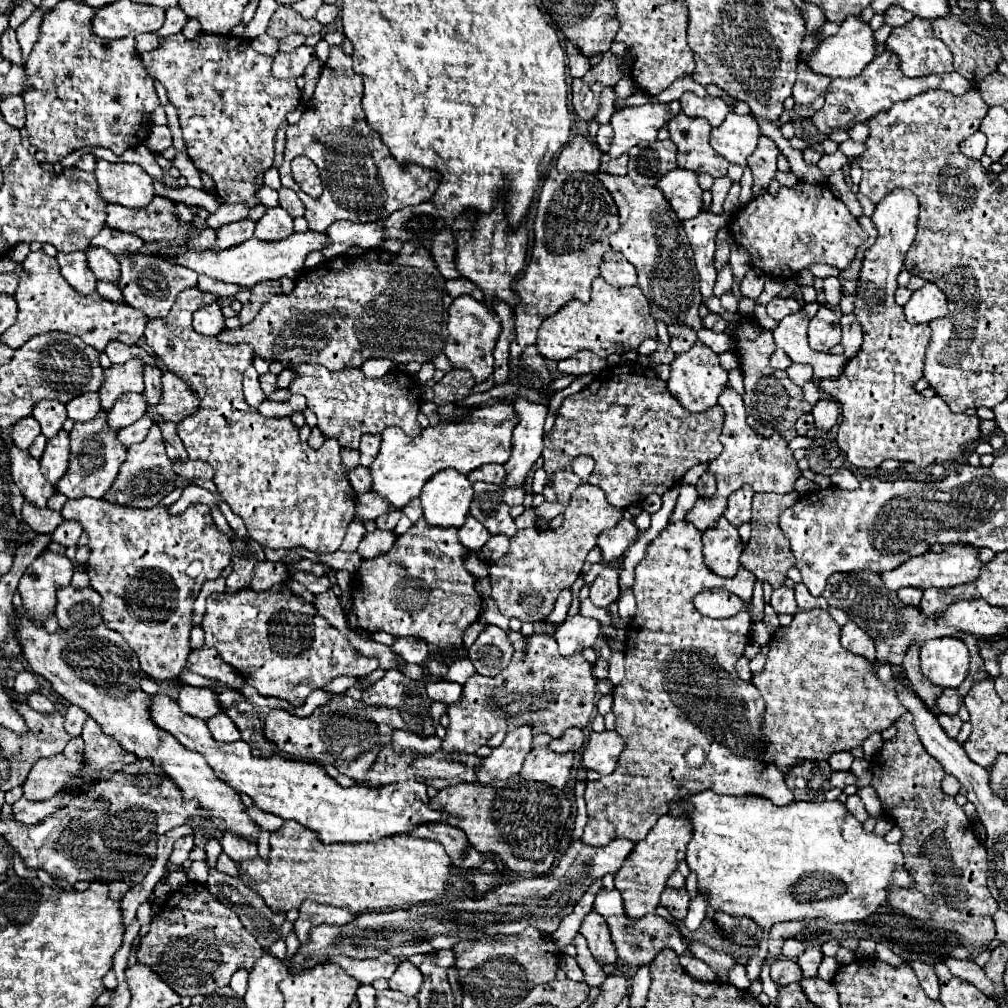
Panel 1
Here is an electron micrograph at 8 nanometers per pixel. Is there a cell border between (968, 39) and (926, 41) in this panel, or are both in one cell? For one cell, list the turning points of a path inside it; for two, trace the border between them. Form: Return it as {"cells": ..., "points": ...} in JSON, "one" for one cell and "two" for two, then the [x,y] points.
{"cells":"two","points":[[930,20],[933,35],[941,39],[951,50],[954,59],[954,70]]}

